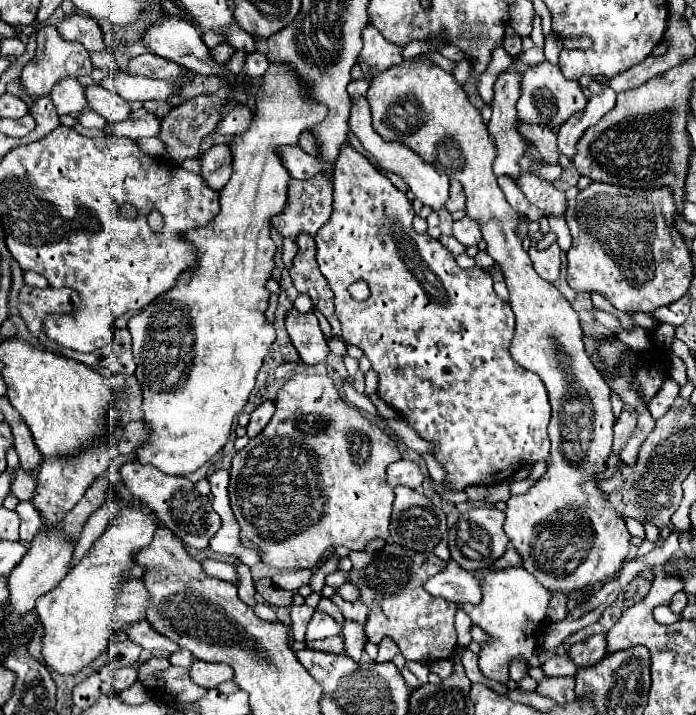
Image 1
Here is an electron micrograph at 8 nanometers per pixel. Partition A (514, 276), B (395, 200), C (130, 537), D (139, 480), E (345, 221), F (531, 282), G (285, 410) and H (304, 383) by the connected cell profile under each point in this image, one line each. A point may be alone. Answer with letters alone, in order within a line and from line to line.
A F
B E
C
D
G H

